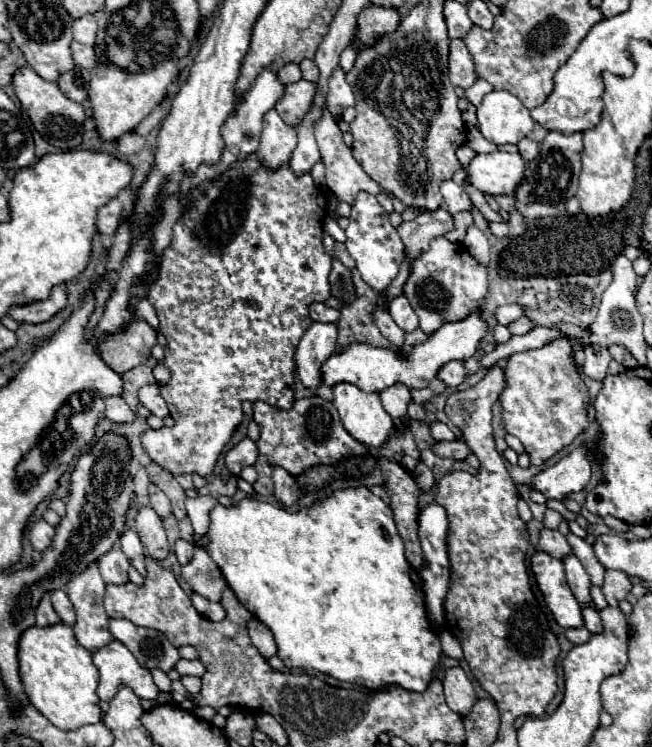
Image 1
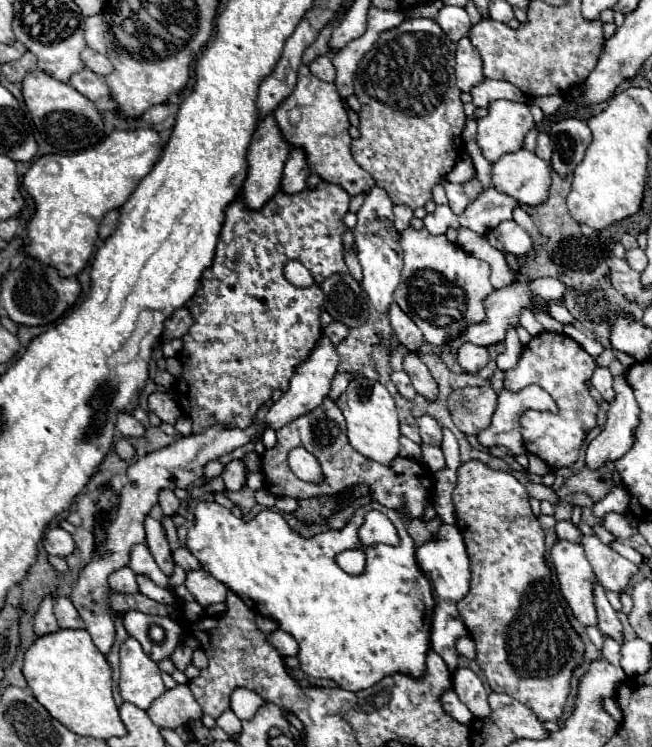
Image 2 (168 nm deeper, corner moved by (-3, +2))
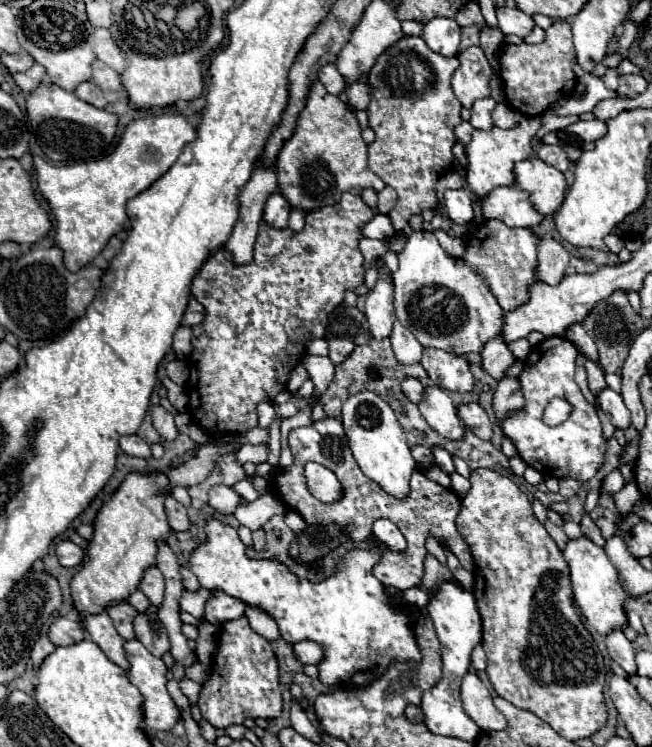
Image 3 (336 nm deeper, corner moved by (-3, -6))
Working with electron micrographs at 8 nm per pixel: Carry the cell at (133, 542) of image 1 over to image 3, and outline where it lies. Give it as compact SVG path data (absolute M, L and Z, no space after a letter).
M154 565L148 567L138 589L150 599L150 603L160 605L164 601L164 577L162 577L162 573Z

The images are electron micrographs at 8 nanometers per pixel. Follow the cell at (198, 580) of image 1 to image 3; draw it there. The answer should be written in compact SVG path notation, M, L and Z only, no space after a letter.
M202 587L198 591L194 591L194 593L184 591L182 593L182 599L180 599L180 609L182 611L188 611L196 619L200 619L204 615L204 605L206 605L206 601L210 597L212 597L212 593L208 589L202 589Z

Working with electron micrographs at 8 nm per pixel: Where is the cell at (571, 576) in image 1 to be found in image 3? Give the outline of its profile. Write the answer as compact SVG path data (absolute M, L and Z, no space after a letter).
M614 629L610 635L606 635L606 649L610 653L610 657L626 671L626 673L634 673L636 671L636 663L634 663L634 647L632 643L626 639L626 635L620 629Z

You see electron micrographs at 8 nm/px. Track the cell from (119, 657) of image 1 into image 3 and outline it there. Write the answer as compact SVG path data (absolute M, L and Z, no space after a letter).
M130 639L124 643L124 651L126 651L126 659L130 663L128 669L128 679L132 685L136 685L144 697L142 703L142 711L144 711L144 725L152 731L170 731L174 727L174 723L180 719L180 711L174 705L172 697L166 691L166 665L162 659L154 657L152 653L148 653L148 649L138 641L138 639Z

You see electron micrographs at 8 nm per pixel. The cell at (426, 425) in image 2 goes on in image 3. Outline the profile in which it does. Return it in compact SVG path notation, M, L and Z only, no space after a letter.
M434 445L432 447L432 453L434 453L434 463L446 471L446 473L452 473L454 471L454 463L452 463L452 455L442 447L442 445Z

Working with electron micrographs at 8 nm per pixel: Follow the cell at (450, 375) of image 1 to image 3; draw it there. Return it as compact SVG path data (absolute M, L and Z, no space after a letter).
M502 337L490 339L482 347L480 357L482 357L482 369L494 379L502 379L506 369L514 363L514 355L508 351L506 343L502 341Z

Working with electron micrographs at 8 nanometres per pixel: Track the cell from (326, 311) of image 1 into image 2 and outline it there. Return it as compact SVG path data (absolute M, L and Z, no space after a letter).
M332 321L332 323L324 329L324 335L332 341L332 345L338 345L340 341L346 339L346 335L348 335L348 327L342 325L342 323L338 323L338 321Z

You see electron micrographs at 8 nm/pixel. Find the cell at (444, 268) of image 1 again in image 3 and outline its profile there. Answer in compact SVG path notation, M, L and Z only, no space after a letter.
M416 231L406 239L398 255L400 267L392 273L396 319L414 333L424 347L448 353L478 353L486 341L502 331L502 307L486 289L480 273L474 273L464 259L442 249L434 233Z

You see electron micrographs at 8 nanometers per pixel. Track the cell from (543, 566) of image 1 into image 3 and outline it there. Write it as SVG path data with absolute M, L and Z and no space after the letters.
M580 537L580 539L570 539L562 551L568 567L570 567L570 581L572 581L572 593L574 593L574 603L578 611L582 613L584 621L594 627L600 635L608 635L612 629L620 629L626 625L626 615L624 615L624 601L626 593L618 583L616 569L608 561L604 549L596 547L590 539Z

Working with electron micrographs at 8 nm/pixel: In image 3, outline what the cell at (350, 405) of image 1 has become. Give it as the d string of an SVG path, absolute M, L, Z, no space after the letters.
M372 391L356 393L342 403L342 425L352 449L352 455L360 469L376 481L386 493L394 497L408 495L408 481L416 469L416 461L406 445L406 433L396 419L392 407Z

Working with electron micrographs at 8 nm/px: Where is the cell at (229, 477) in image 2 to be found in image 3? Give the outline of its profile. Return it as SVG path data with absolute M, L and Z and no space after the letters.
M216 485L214 489L210 489L208 503L220 513L234 513L234 509L238 507L238 495L228 485Z

